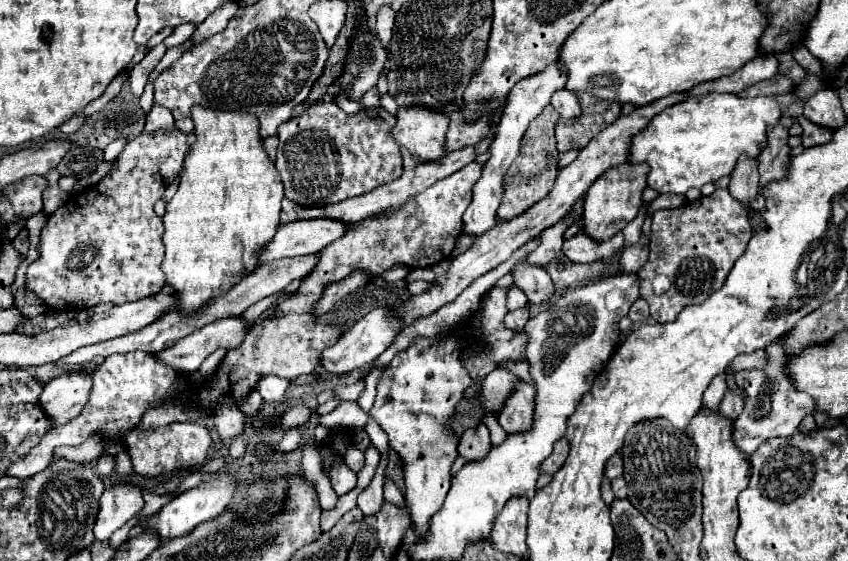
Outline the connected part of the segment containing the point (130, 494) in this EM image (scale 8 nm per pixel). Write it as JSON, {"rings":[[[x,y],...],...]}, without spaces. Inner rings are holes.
{"rings":[[[129,481],[113,483],[101,495],[101,509],[95,521],[95,539],[109,539],[143,507],[143,491]]]}

